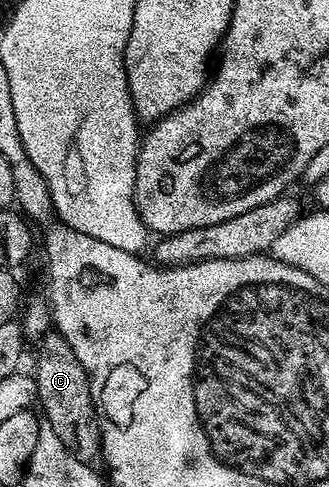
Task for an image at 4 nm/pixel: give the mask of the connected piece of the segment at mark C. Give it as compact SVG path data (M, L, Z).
M55 329L49 330L48 334L39 340L37 347L40 348L36 351L34 378L39 410L74 457L84 463L95 464L102 455L100 417L96 413L96 406L92 400L92 390L86 369L82 369L82 361L74 357L74 349L70 349L70 345Z

